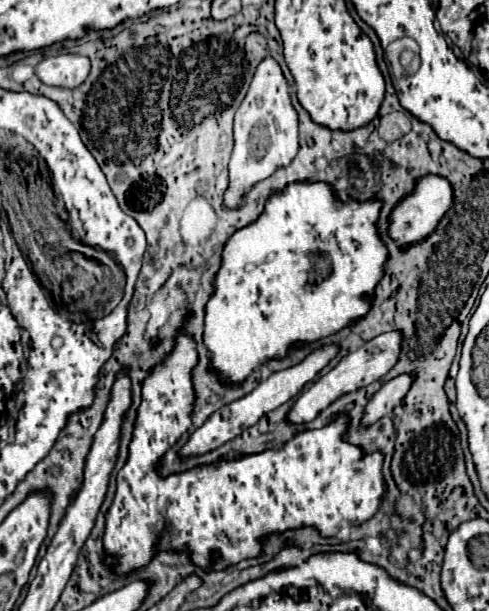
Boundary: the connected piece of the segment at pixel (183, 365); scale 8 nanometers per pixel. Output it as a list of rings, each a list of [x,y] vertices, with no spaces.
[[[179,336],[175,352],[161,366],[157,366],[151,372],[151,376],[143,382],[143,400],[139,406],[133,440],[129,444],[129,460],[117,474],[117,494],[113,506],[107,512],[107,524],[103,536],[103,546],[107,548],[107,564],[111,564],[115,572],[131,572],[131,568],[147,564],[151,560],[151,548],[155,548],[155,540],[159,540],[159,532],[163,528],[171,528],[171,548],[191,550],[193,562],[197,566],[207,568],[209,552],[219,550],[221,558],[215,564],[215,568],[225,568],[229,564],[237,564],[243,558],[259,556],[261,546],[257,540],[267,532],[317,526],[323,536],[335,536],[339,518],[349,520],[353,524],[361,524],[377,512],[381,502],[379,496],[383,494],[383,476],[381,476],[383,456],[375,452],[363,458],[357,446],[337,440],[339,436],[333,432],[345,430],[347,416],[323,426],[321,430],[307,430],[297,434],[281,450],[269,450],[235,462],[219,462],[215,466],[195,468],[183,474],[169,476],[165,480],[159,478],[155,472],[157,460],[165,454],[165,450],[169,450],[177,442],[177,438],[191,424],[191,404],[195,400],[191,370],[195,364],[197,364],[195,344],[187,336]]]

